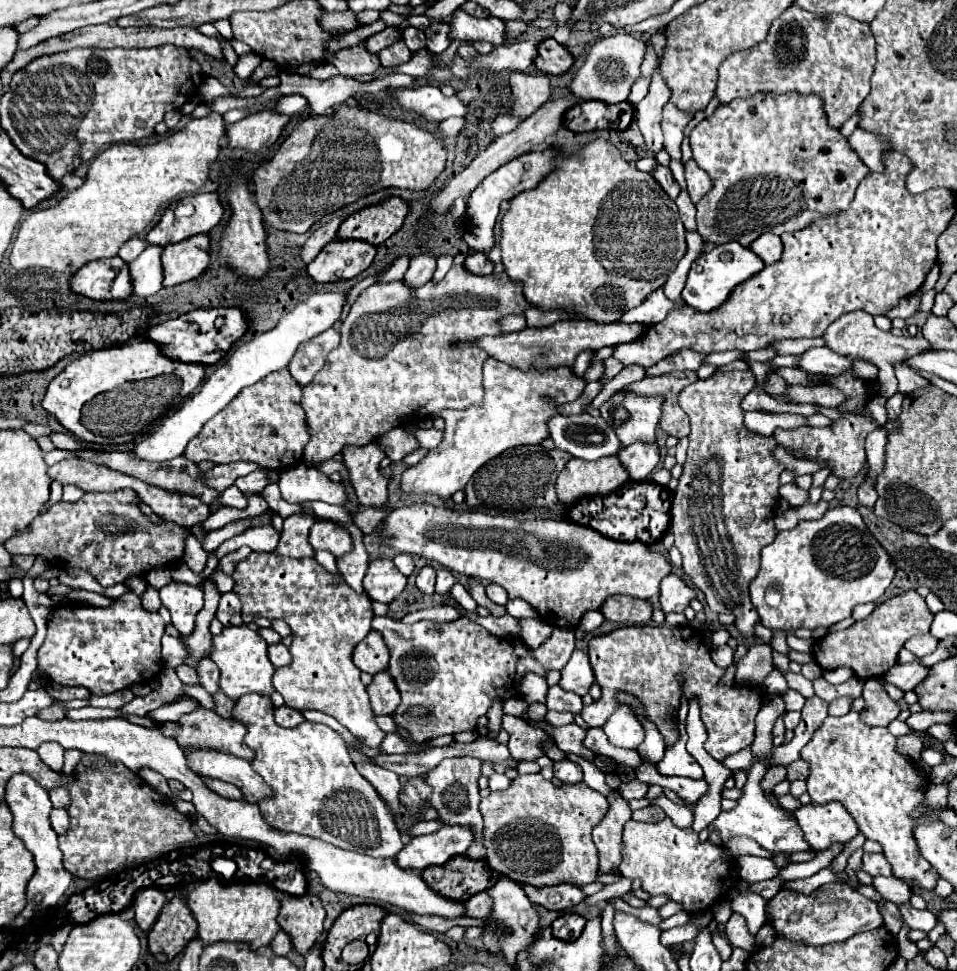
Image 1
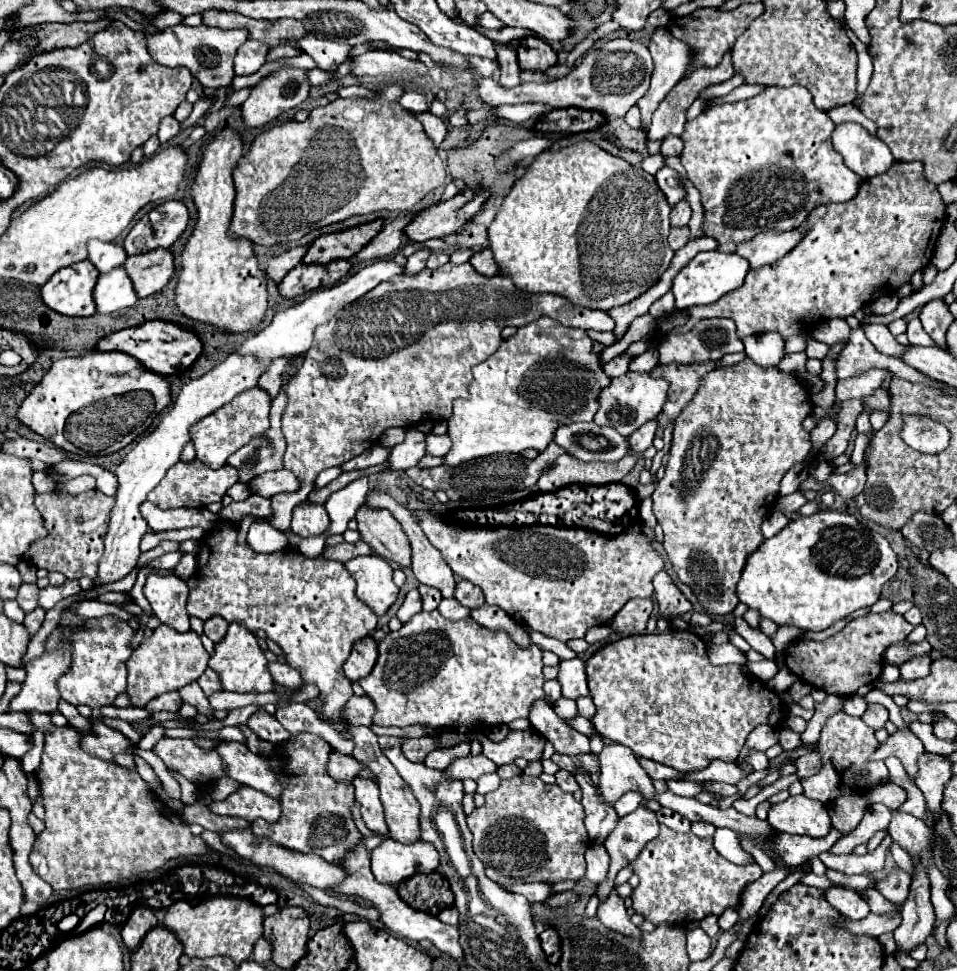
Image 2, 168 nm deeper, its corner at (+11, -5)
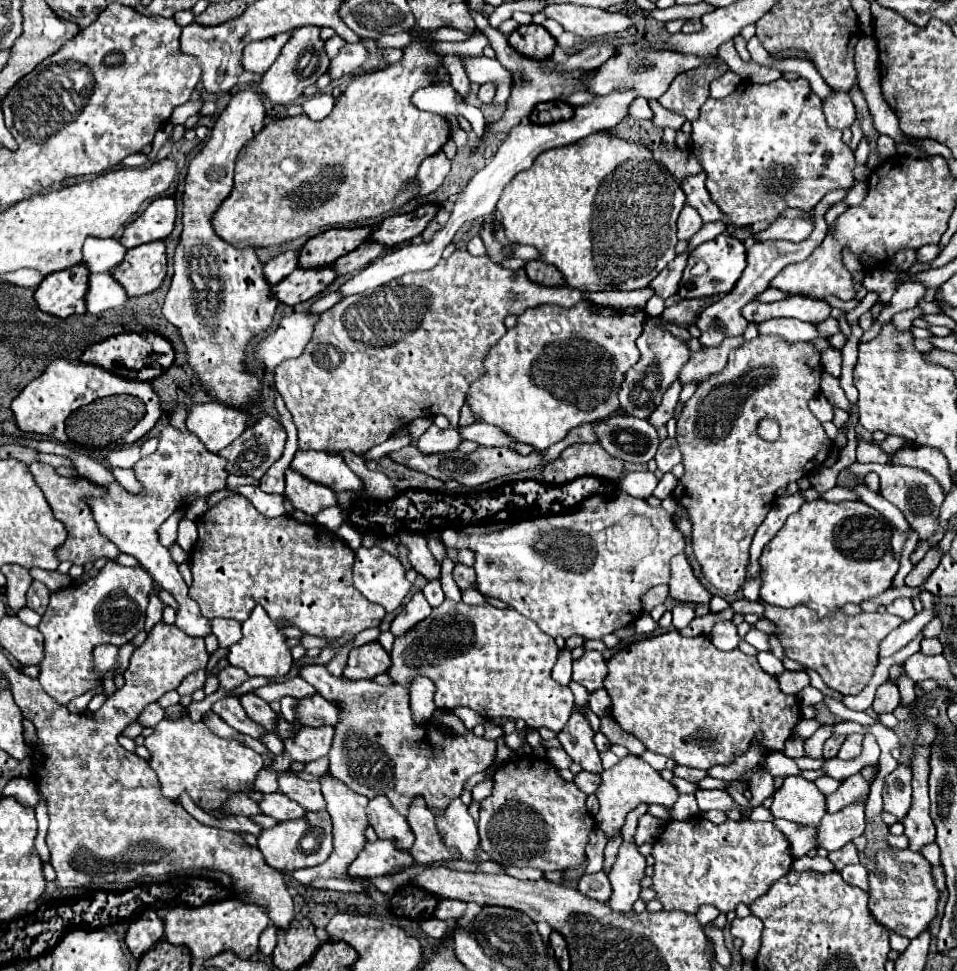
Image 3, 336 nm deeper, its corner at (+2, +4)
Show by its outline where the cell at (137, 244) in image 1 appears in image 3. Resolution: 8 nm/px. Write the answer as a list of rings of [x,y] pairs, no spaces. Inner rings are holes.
[[[87,237],[83,245],[83,263],[89,265],[91,273],[111,271],[115,269],[127,249],[113,237],[113,239],[101,239],[101,237]]]

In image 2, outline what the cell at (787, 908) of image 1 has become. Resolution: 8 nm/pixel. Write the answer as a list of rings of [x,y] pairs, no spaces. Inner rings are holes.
[[[868,914],[854,926],[848,926],[848,930],[854,934],[866,934],[878,938],[880,934],[894,932],[896,926],[900,926],[900,914]]]

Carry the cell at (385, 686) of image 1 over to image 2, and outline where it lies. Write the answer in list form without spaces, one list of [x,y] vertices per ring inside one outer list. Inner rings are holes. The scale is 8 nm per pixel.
[[[352,696],[344,706],[344,722],[352,726],[370,726],[376,706],[368,696]]]

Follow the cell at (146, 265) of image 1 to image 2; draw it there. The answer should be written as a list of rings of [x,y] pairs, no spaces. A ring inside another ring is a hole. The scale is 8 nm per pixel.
[[[120,266],[108,274],[100,274],[96,290],[92,292],[98,314],[114,314],[136,304],[138,296],[126,270]]]

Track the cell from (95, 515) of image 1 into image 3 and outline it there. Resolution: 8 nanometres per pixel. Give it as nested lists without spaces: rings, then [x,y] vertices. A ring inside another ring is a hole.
[[[33,463],[31,473],[35,477],[35,483],[43,491],[47,503],[51,505],[53,515],[59,521],[63,521],[63,525],[67,529],[65,543],[55,551],[59,561],[69,561],[73,565],[87,565],[87,563],[95,563],[101,557],[117,557],[117,547],[99,533],[99,527],[93,519],[91,507],[87,503],[87,499],[91,499],[91,497],[105,495],[105,489],[101,489],[99,485],[93,485],[91,481],[87,481],[83,477],[61,477],[55,473],[55,469],[51,465],[45,465],[45,463]]]

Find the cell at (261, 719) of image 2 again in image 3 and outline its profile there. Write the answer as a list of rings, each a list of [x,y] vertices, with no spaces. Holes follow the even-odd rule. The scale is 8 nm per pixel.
[[[247,693],[247,695],[241,697],[241,705],[243,705],[243,709],[247,711],[247,715],[249,715],[257,725],[261,725],[265,731],[277,733],[277,713],[269,707],[267,701],[259,699],[259,697],[253,695],[253,693]]]

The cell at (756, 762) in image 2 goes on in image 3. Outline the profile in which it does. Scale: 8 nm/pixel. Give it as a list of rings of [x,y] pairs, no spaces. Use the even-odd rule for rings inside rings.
[[[759,771],[755,779],[749,781],[749,791],[753,793],[753,803],[751,807],[757,807],[763,803],[765,797],[769,797],[773,791],[775,791],[775,785],[773,785],[773,775],[767,773],[767,771]]]

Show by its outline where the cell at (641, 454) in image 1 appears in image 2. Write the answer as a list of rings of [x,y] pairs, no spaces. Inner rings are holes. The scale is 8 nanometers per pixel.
[[[654,418],[652,422],[646,422],[644,426],[640,426],[640,428],[628,438],[628,440],[630,440],[630,446],[632,446],[632,452],[642,452],[642,450],[650,448],[656,430],[658,430],[656,418]]]

